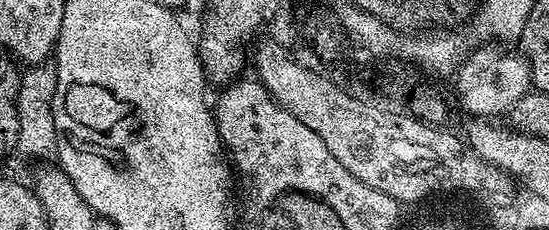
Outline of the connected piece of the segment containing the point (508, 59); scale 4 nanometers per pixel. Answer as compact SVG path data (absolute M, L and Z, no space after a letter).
M485 43L473 51L469 51L466 59L455 69L456 96L460 104L472 118L500 118L500 115L511 113L514 102L518 102L532 88L530 66L523 55L517 54L507 47L496 47Z

